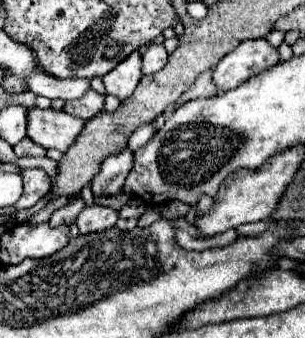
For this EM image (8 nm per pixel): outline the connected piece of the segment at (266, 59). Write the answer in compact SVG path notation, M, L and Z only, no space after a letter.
M267 39L243 41L217 63L213 71L213 81L219 91L229 91L239 87L247 79L275 67L277 63L279 51L269 45Z

